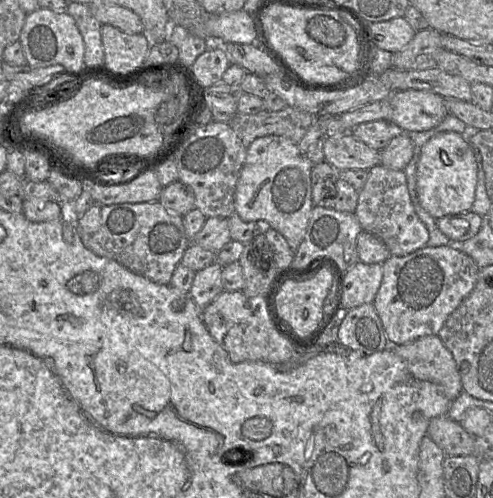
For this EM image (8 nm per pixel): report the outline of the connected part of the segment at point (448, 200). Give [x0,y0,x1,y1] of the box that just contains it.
[416,132,477,218]

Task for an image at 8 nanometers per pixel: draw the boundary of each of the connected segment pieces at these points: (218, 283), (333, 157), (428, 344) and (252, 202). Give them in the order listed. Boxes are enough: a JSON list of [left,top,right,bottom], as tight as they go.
[[190,261,223,309],[324,132,380,171],[389,335,463,401],[234,135,313,251]]

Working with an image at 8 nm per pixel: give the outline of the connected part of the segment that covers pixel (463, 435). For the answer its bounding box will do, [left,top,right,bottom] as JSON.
[427,415,475,456]

